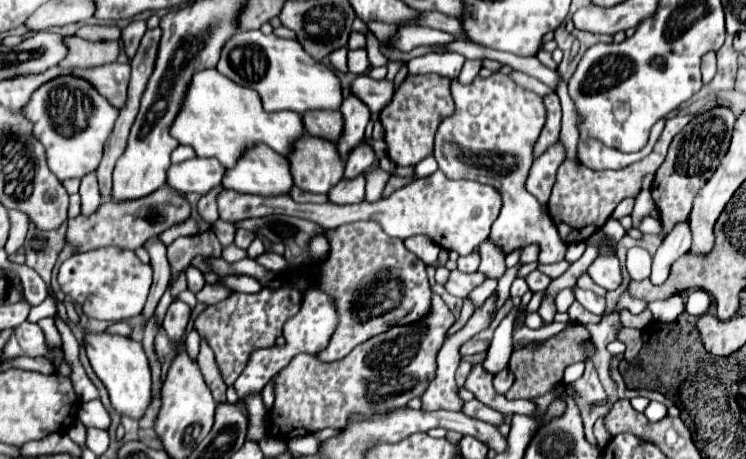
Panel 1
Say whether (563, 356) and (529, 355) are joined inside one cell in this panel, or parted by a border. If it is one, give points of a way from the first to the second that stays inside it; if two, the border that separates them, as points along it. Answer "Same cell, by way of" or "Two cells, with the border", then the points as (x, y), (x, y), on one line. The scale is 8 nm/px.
Same cell, by way of (537, 355)

